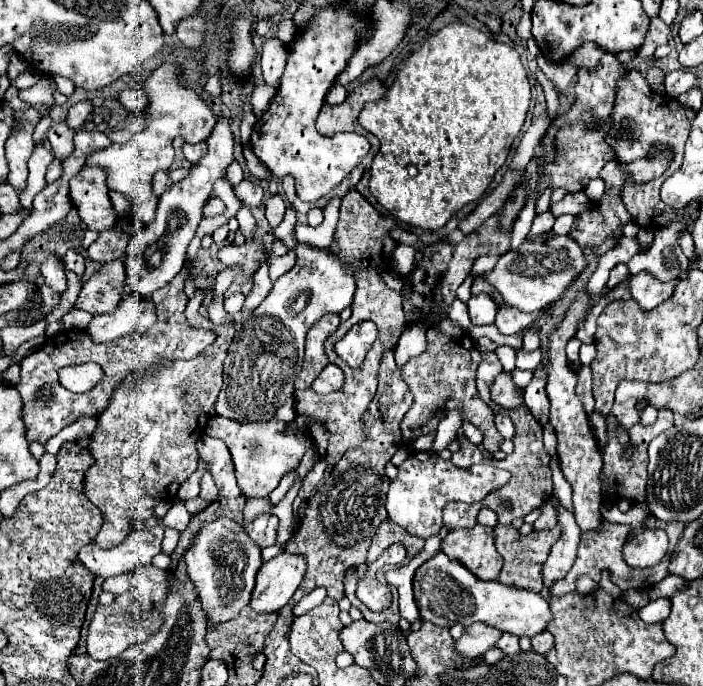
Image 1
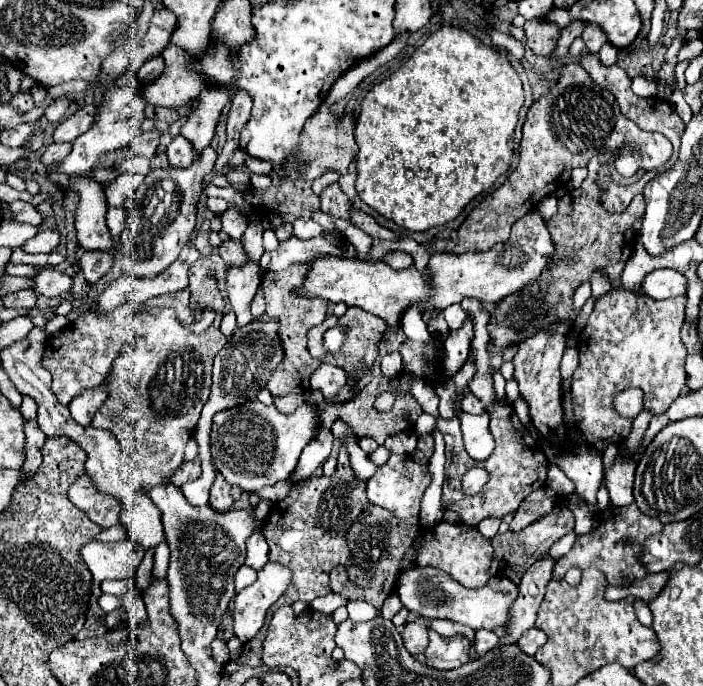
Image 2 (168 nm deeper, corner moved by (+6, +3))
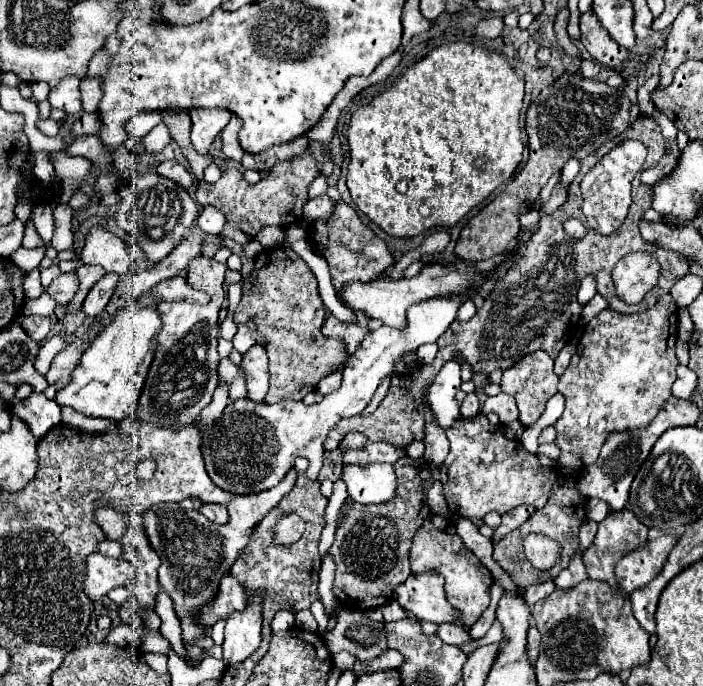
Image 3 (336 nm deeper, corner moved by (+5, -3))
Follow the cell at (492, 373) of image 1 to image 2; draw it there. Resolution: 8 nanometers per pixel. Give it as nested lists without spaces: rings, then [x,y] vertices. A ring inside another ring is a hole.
[[[473,297],[463,299],[461,307],[473,315],[475,321],[475,337],[471,343],[471,351],[473,351],[473,359],[475,359],[475,375],[469,381],[469,389],[475,397],[481,399],[481,403],[485,405],[485,409],[489,411],[491,417],[491,427],[493,427],[493,435],[497,441],[497,447],[493,451],[493,455],[485,461],[473,461],[465,447],[463,447],[463,439],[461,439],[461,429],[459,429],[459,419],[454,416],[450,420],[439,418],[437,427],[441,429],[445,443],[447,443],[447,465],[445,465],[445,483],[443,483],[443,507],[447,511],[455,511],[461,517],[463,525],[471,525],[475,527],[479,521],[495,515],[495,517],[503,517],[507,513],[515,513],[521,505],[521,501],[533,493],[539,487],[545,487],[547,483],[547,461],[543,451],[537,447],[535,439],[531,437],[529,429],[515,417],[513,405],[503,397],[497,399],[495,397],[495,389],[493,389],[493,369],[491,369],[491,351],[489,351],[489,311],[481,309],[481,303],[475,301]],[[473,465],[483,467],[491,473],[491,481],[487,483],[487,487],[483,487],[483,491],[475,497],[467,497],[461,491],[461,477],[467,469],[471,469]]]

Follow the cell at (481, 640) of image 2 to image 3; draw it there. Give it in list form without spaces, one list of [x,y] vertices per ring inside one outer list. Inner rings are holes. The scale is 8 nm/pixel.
[[[442,623],[442,625],[438,625],[436,635],[448,645],[462,645],[462,643],[472,641],[470,633],[464,627],[460,627],[458,623]]]

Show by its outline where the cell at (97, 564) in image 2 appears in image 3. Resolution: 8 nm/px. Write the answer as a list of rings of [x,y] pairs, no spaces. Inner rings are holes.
[[[102,553],[88,555],[84,591],[92,601],[102,599],[108,591],[126,585],[132,579],[132,565],[126,559],[110,559]]]

